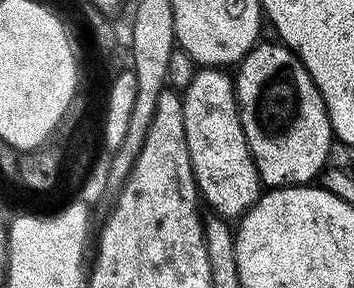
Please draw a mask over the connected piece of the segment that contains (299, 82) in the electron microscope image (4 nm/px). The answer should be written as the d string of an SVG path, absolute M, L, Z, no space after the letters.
M260 41L234 71L241 128L245 128L245 140L264 187L306 186L314 183L328 165L333 143L331 117L299 57L275 42Z

